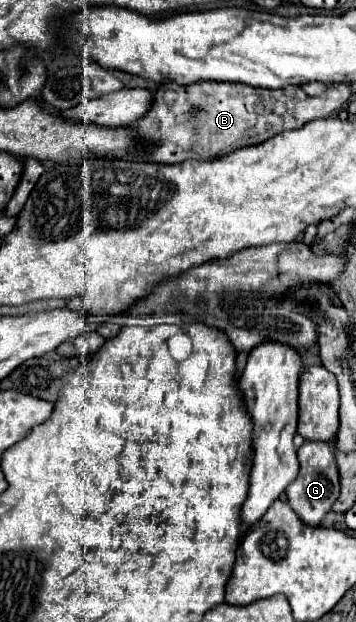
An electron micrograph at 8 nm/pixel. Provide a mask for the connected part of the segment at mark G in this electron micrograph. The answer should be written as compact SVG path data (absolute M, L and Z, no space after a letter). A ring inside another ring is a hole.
M305 441L299 447L297 457L299 457L301 469L299 469L297 479L287 487L287 501L305 525L317 527L323 521L323 517L331 511L331 505L339 497L339 473L337 473L335 449L329 443L321 443L321 441L309 443L309 441Z

